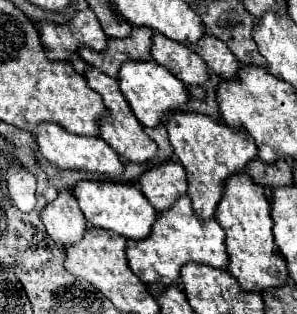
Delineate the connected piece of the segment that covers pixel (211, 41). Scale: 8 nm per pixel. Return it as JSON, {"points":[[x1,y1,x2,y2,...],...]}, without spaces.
{"points":[[204,35,200,41,196,41,192,45,192,49,208,63,208,67,222,77,224,81,234,81,238,79,238,71,240,71,240,63,238,59,234,59,234,55,230,53,230,49,216,37,212,35]]}

